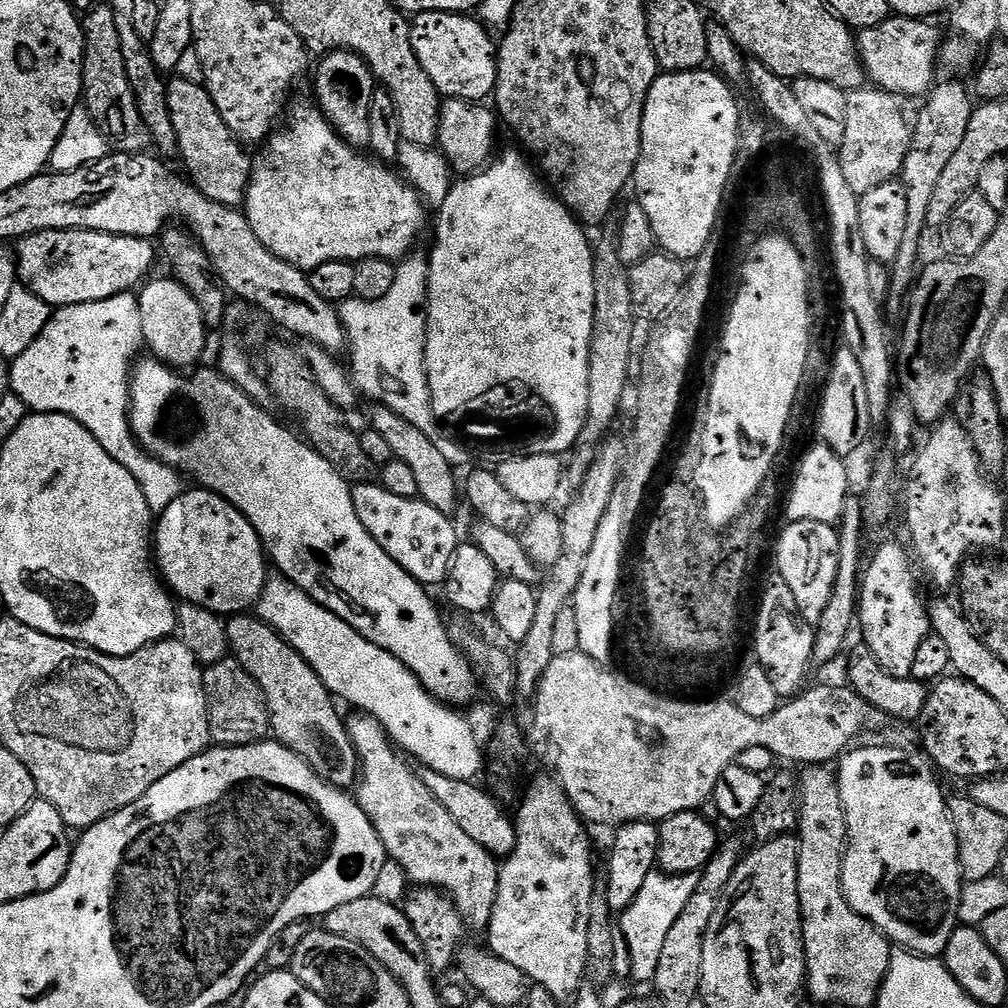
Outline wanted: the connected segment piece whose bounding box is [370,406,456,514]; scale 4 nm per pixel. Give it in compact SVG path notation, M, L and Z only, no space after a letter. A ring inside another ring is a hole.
M376 406L373 409L371 431L382 434L382 438L386 438L386 443L390 445L393 457L410 466L410 471L418 482L419 499L434 506L434 510L452 514L456 508L456 476L452 473L455 472L454 465L446 462L446 458L438 451L438 446L434 446L434 442L430 442L430 438L422 434L418 426L406 422L406 418L394 414L394 410L389 408Z

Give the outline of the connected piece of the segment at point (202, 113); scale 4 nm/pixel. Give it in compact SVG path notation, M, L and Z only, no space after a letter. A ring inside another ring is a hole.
M180 76L177 80L169 79L168 109L170 122L174 122L176 151L179 159L184 159L183 171L190 183L206 198L222 202L222 206L240 208L248 196L248 183L252 177L251 155L247 156L245 145L236 139L236 135L222 122L214 98L210 98L203 83L187 80Z

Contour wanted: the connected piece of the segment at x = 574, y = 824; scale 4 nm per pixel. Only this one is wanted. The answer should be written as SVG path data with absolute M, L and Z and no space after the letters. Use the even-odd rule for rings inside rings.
M551 775L540 776L529 786L520 809L514 812L514 823L516 845L500 864L498 894L486 929L487 947L503 961L514 962L514 966L521 969L529 981L549 990L560 1005L568 1006L585 987L588 970L586 926L590 926L590 902L594 887L589 829L577 814L564 787Z

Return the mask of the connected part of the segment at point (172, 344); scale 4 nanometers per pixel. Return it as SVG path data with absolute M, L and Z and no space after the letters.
M167 279L156 280L153 284L145 283L139 289L142 334L147 351L152 351L149 353L155 359L161 360L169 368L188 370L201 363L200 355L204 352L206 329L202 310L198 310L198 302L190 298L188 291L176 279Z

